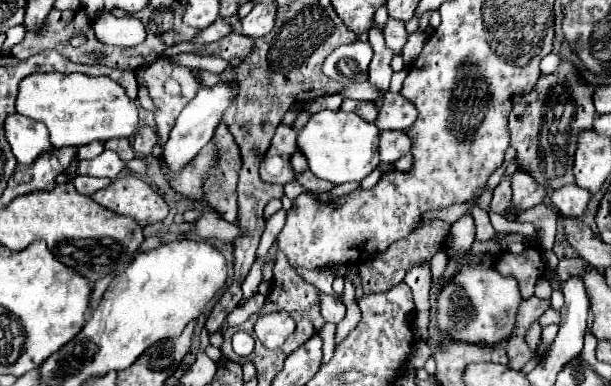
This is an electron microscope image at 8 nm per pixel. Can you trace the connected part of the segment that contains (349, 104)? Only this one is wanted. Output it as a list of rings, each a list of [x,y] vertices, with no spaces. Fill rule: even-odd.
[[[343,100],[341,110],[343,110],[343,112],[355,112],[355,114],[359,114],[363,120],[367,120],[367,122],[375,122],[377,112],[379,112],[373,102],[353,102],[353,100]]]

